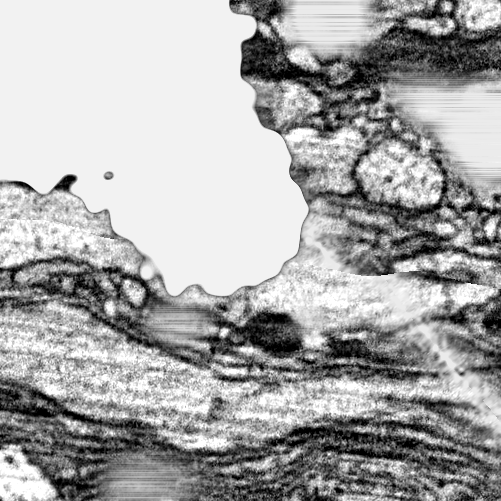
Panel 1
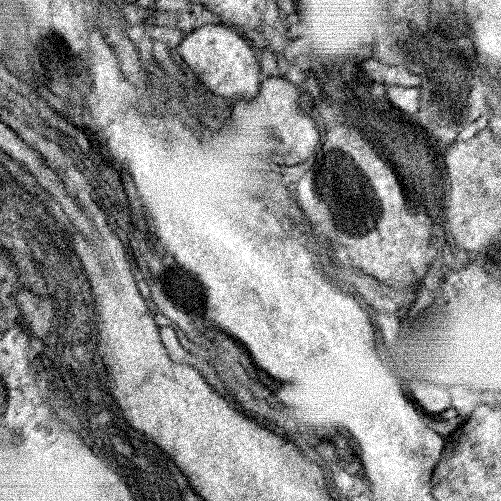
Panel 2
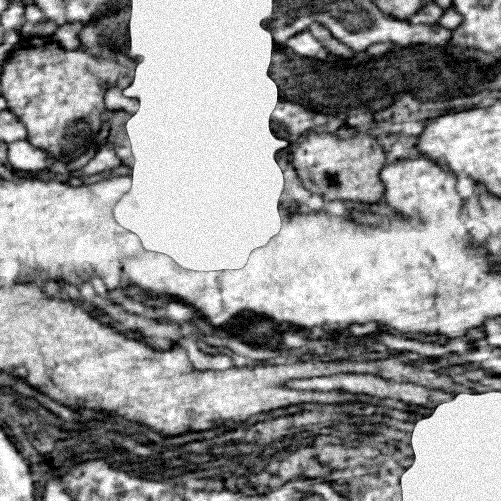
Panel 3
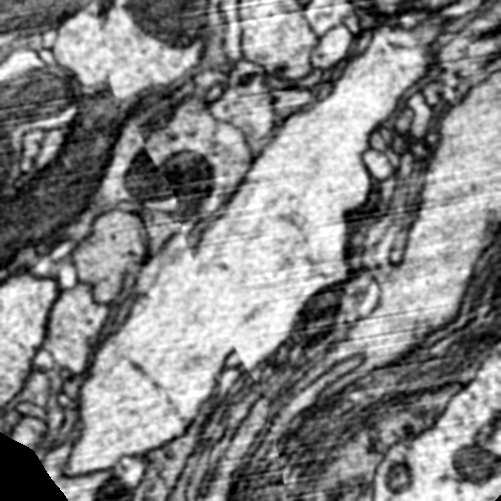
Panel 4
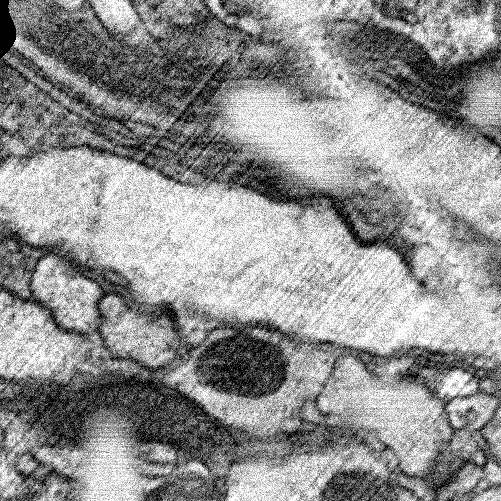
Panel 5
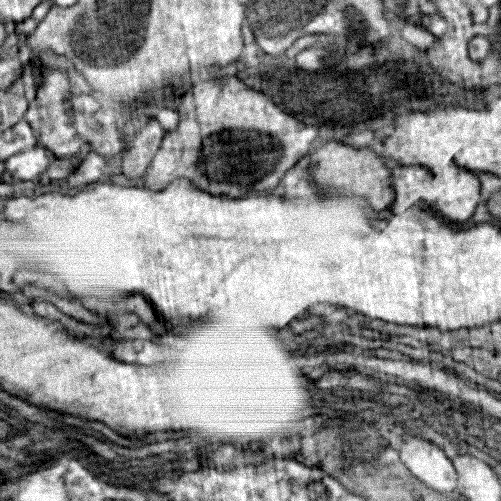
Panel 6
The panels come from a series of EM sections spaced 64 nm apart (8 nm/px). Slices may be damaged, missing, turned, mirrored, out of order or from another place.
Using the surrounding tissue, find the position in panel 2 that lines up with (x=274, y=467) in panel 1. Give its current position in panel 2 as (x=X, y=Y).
(x=69, y=349)

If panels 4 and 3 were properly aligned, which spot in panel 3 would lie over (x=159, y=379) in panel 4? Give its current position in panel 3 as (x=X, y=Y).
(x=423, y=286)

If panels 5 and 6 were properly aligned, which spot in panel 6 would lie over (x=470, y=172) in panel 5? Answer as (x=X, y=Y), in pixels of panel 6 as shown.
(x=28, y=360)

